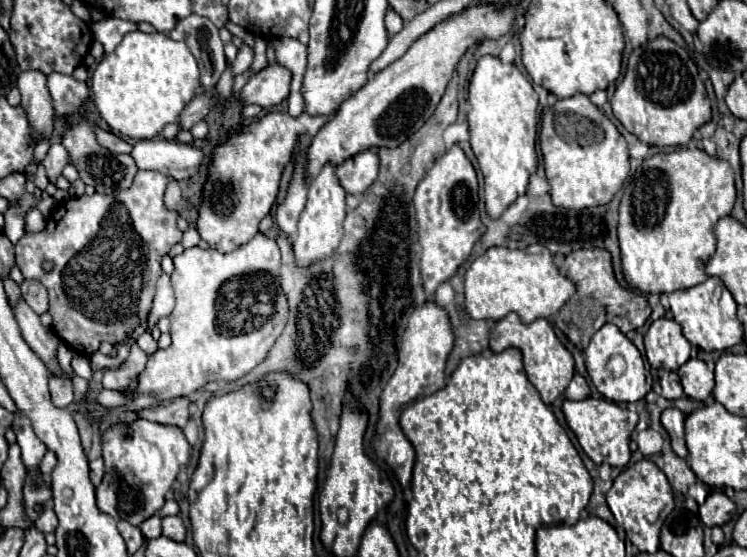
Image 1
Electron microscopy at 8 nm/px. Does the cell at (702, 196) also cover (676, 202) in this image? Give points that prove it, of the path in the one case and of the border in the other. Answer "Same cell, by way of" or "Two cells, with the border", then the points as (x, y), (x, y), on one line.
Same cell, by way of (702, 200)

